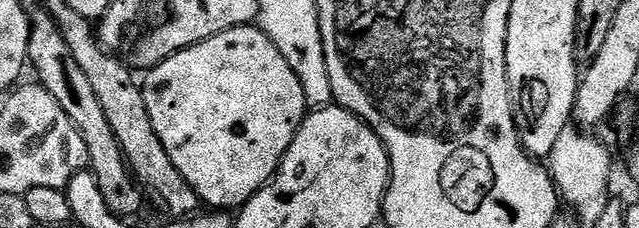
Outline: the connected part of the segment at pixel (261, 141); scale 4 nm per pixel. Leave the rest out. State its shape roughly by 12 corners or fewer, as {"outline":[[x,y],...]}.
{"outline":[[255,24],[146,71],[200,203],[242,208],[309,113]]}

